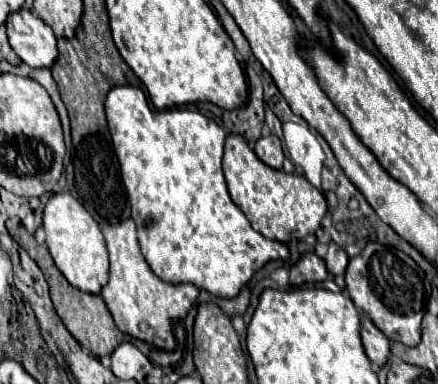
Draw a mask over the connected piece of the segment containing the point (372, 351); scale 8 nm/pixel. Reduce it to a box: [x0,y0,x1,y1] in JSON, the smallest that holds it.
[362,316,390,366]

